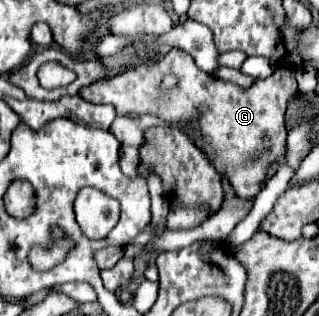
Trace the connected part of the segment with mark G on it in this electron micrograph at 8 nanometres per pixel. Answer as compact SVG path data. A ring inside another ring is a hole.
M172 48L168 54L128 68L126 72L92 82L80 88L80 98L92 104L110 104L120 114L154 114L170 126L184 130L194 144L208 156L216 172L228 180L236 198L254 200L264 188L268 168L284 162L286 150L286 106L298 94L294 72L274 70L268 78L256 78L250 88L240 88L206 74L190 54ZM164 76L176 76L176 86L162 90Z

